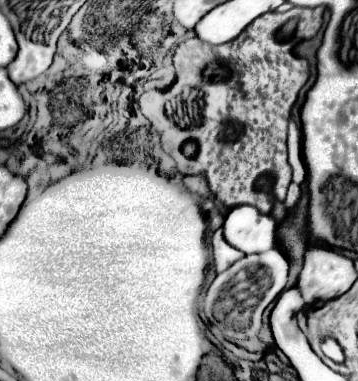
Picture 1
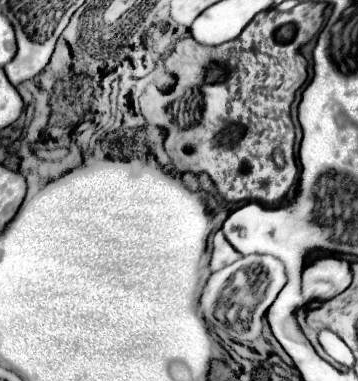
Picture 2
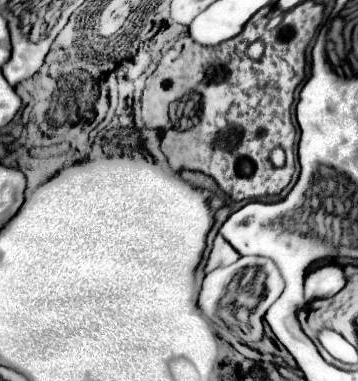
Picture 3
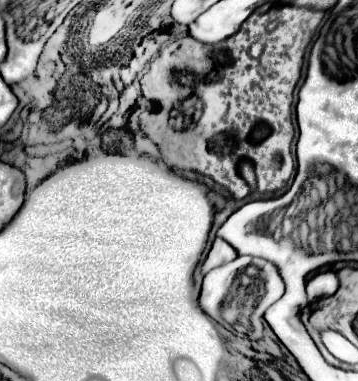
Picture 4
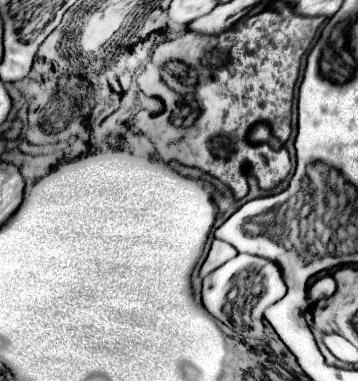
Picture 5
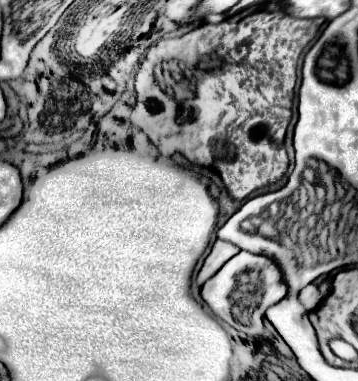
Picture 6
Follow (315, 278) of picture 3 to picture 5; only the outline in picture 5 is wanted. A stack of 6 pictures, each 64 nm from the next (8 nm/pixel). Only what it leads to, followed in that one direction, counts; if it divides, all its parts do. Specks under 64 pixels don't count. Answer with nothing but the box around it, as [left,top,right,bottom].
[310,276,336,300]

